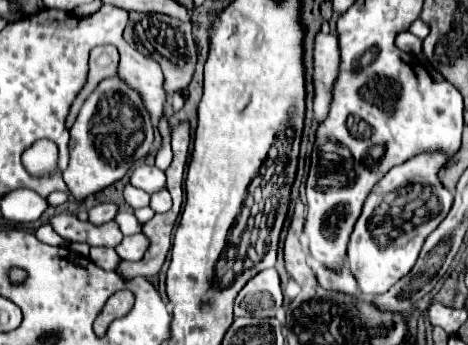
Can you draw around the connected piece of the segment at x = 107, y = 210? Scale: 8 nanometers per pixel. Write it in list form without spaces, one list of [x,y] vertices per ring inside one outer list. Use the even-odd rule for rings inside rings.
[[[96,204],[90,212],[88,212],[88,222],[94,226],[102,226],[106,222],[110,222],[118,212],[116,204]]]

